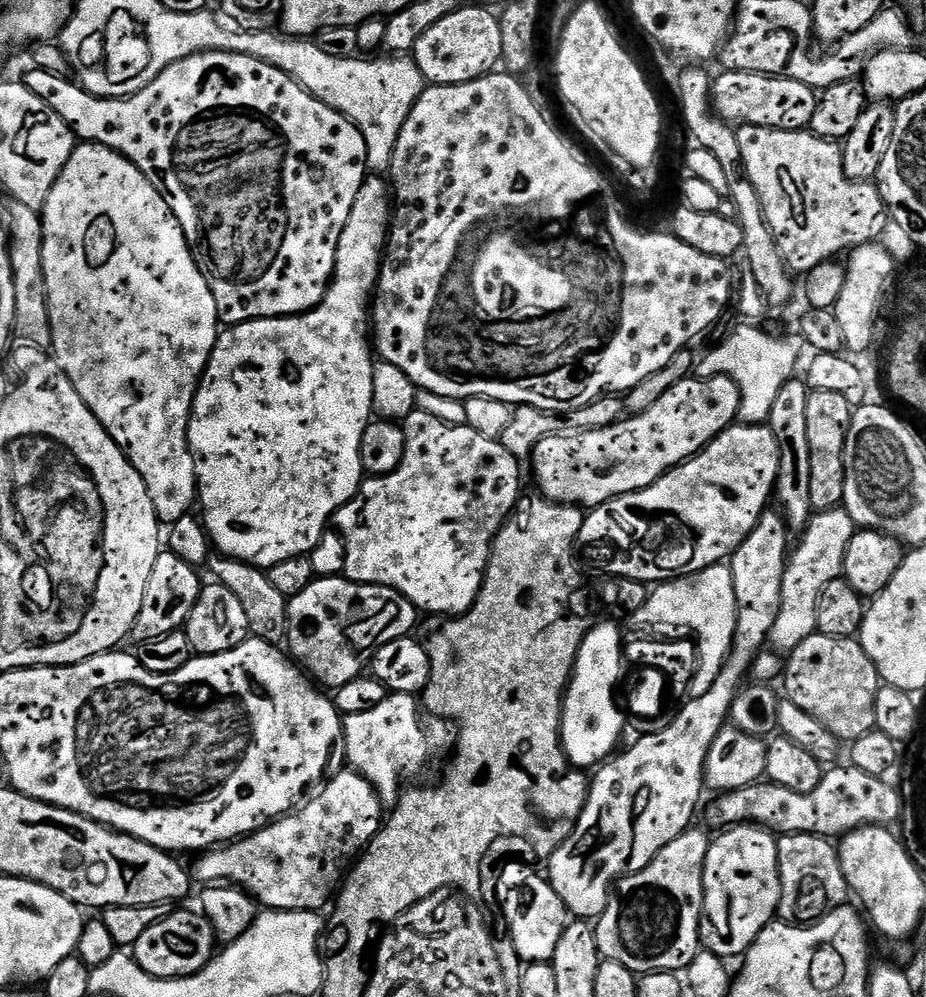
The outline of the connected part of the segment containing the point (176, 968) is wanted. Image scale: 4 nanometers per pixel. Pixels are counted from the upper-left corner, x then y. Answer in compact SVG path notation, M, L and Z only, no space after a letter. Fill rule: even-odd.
M169 911L157 924L150 926L134 946L134 958L146 974L159 980L177 980L200 972L218 951L216 931L199 911Z

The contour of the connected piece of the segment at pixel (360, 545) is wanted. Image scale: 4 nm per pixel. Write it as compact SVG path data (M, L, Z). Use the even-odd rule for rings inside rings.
M417 410L415 412L411 412L411 414L409 414L407 418L402 421L402 427L404 429L404 437L406 438L406 450L404 451L404 457L402 458L400 465L398 465L398 467L396 467L395 470L388 476L377 476L375 478L365 479L363 483L361 483L360 491L357 492L356 497L354 497L354 499L350 502L343 504L336 512L334 517L334 528L336 524L337 530L344 535L344 569L342 569L342 572L347 579L358 582L359 584L377 584L378 586L386 586L387 588L398 590L421 613L433 612L434 615L440 616L439 618L461 616L463 612L468 612L470 610L470 606L478 598L480 587L484 581L484 571L488 568L488 559L492 557L492 543L496 541L496 535L500 533L500 527L508 521L509 516L512 515L512 512L516 508L516 503L522 498L522 492L520 492L520 464L516 461L515 454L512 453L506 445L504 445L504 442L486 438L482 434L478 434L478 430L468 427L467 424L447 424L438 418L434 418L434 414L426 414L425 412Z

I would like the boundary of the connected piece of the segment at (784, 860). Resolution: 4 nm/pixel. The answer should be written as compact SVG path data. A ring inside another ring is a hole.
M814 834L781 835L778 843L782 878L780 912L788 915L785 917L789 921L807 926L849 903L850 889L840 865L840 853L829 837Z

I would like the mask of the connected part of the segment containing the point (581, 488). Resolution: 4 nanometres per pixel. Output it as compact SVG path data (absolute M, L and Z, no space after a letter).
M728 376L708 380L685 378L679 380L654 406L621 419L606 428L589 428L577 431L576 436L541 435L532 452L532 472L536 475L539 495L553 504L579 506L585 510L608 504L622 494L630 494L658 482L671 468L684 464L697 456L715 436L737 423L740 408L739 386Z

